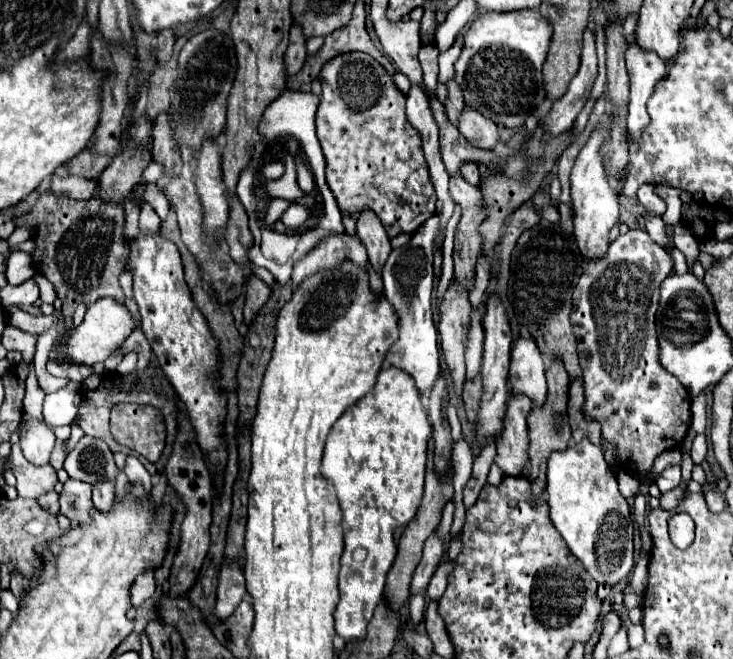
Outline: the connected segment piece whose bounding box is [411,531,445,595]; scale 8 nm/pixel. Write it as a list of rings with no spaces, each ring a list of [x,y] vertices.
[[[433,531],[427,541],[425,541],[425,547],[423,547],[423,557],[415,569],[415,575],[413,575],[413,583],[411,583],[411,595],[413,593],[423,593],[427,589],[427,583],[433,575],[433,571],[437,569],[441,557],[445,553],[445,545],[443,541],[437,537],[437,533]]]

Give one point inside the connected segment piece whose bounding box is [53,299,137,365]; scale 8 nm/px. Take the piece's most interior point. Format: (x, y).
(110, 323)

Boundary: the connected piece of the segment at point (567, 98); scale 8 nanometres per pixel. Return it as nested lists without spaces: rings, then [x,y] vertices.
[[[585,29],[583,35],[583,51],[581,51],[581,67],[577,75],[571,79],[567,93],[557,99],[545,117],[545,131],[549,135],[561,135],[569,131],[575,123],[575,117],[583,109],[589,99],[593,81],[597,77],[597,55],[595,55],[595,35],[591,29]]]

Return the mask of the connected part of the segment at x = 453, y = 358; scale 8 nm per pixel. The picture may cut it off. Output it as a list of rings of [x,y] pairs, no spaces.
[[[449,283],[443,303],[439,307],[439,335],[441,335],[441,347],[445,355],[445,363],[451,371],[455,393],[461,393],[465,383],[465,345],[467,345],[467,333],[469,333],[469,313],[471,303],[467,299],[467,293],[463,287],[455,287],[455,283]]]

